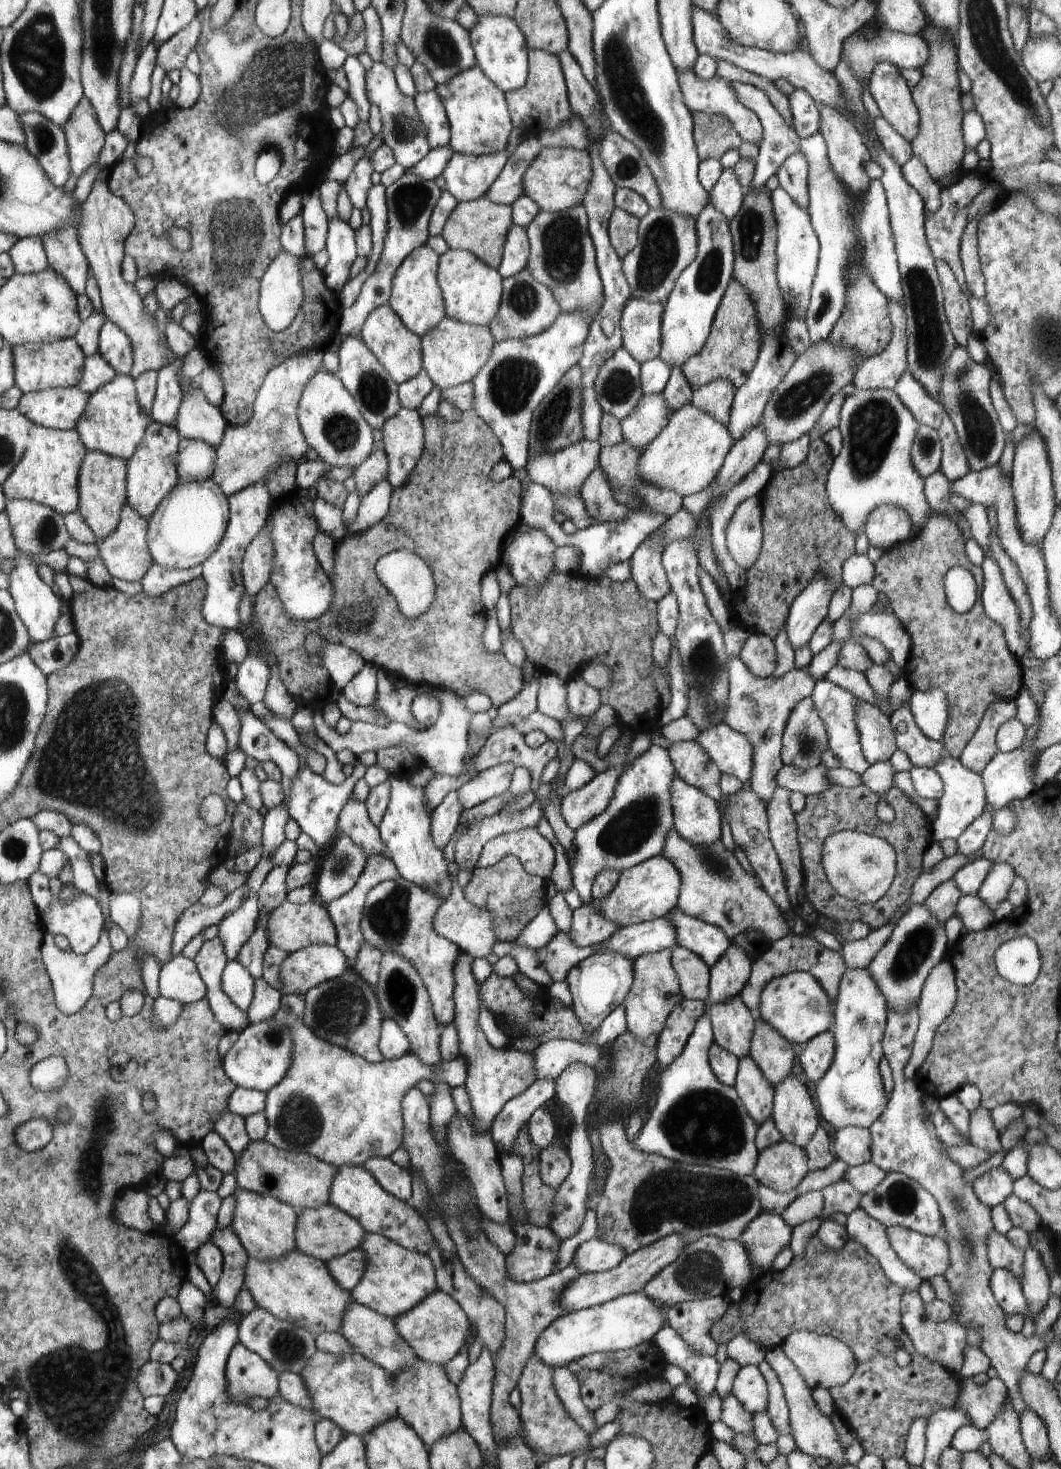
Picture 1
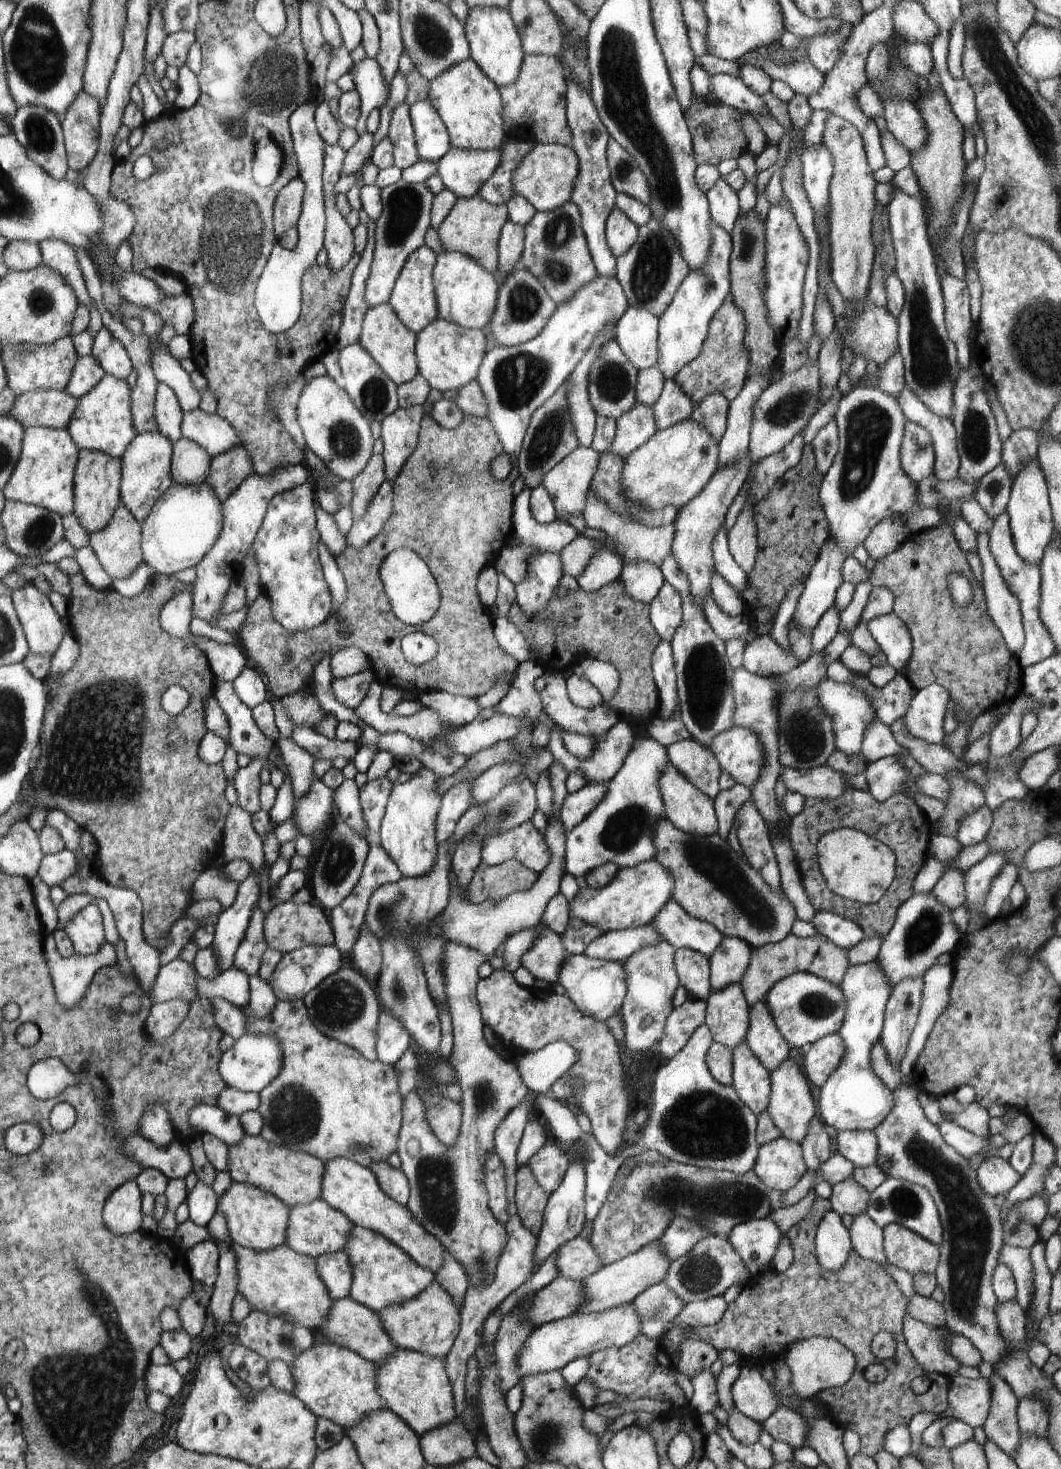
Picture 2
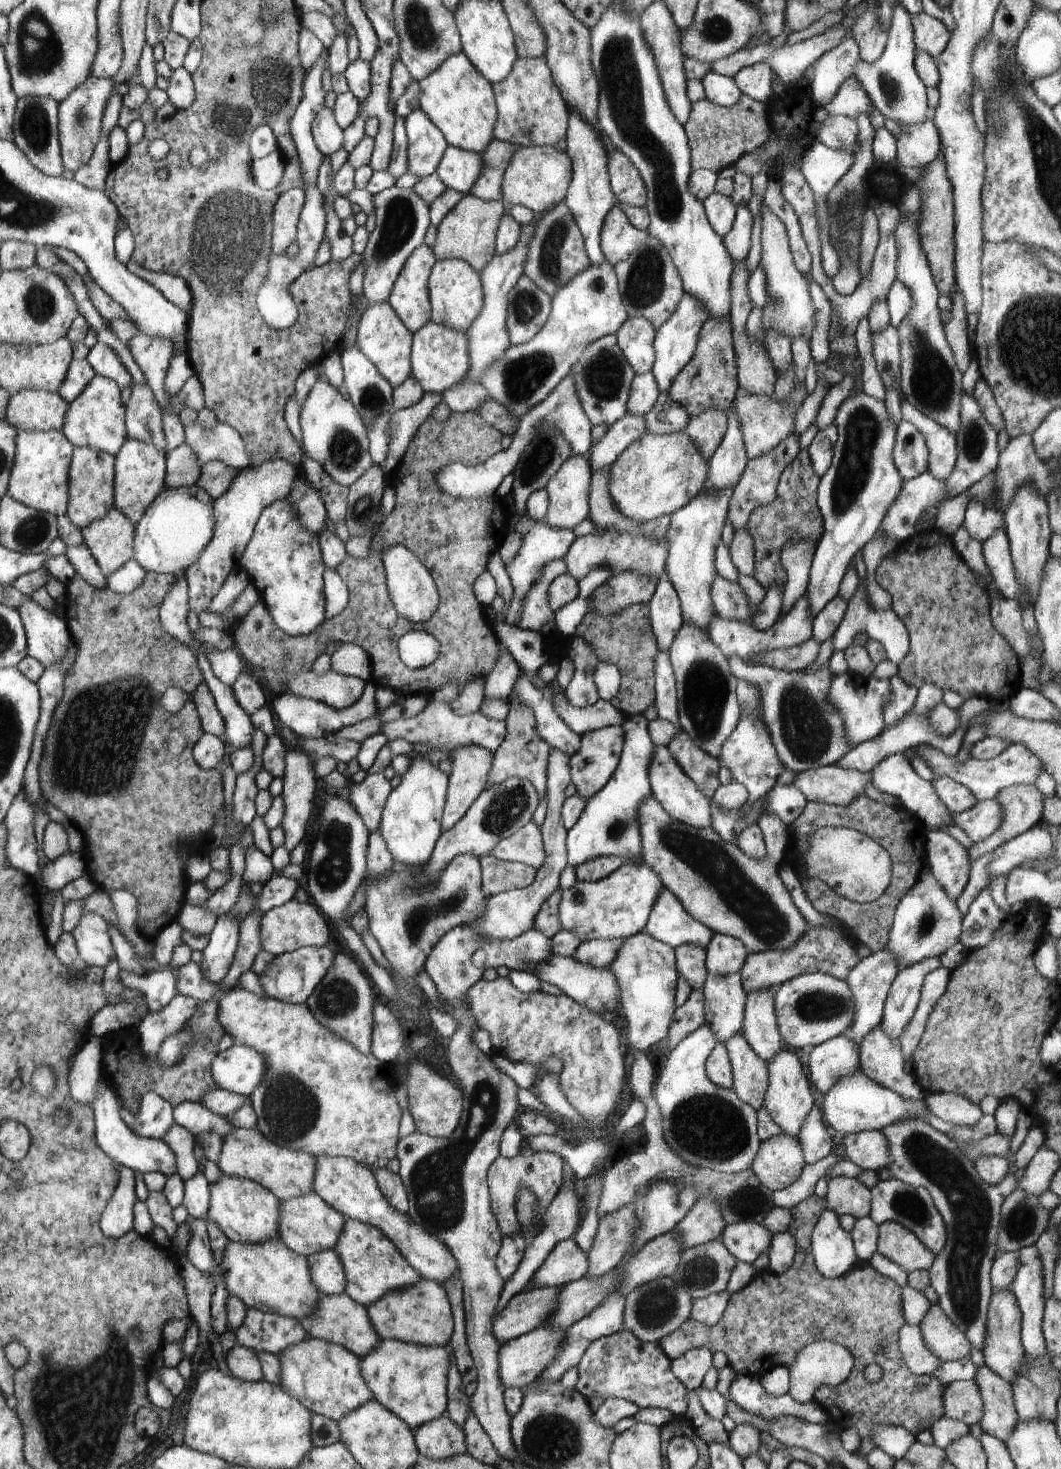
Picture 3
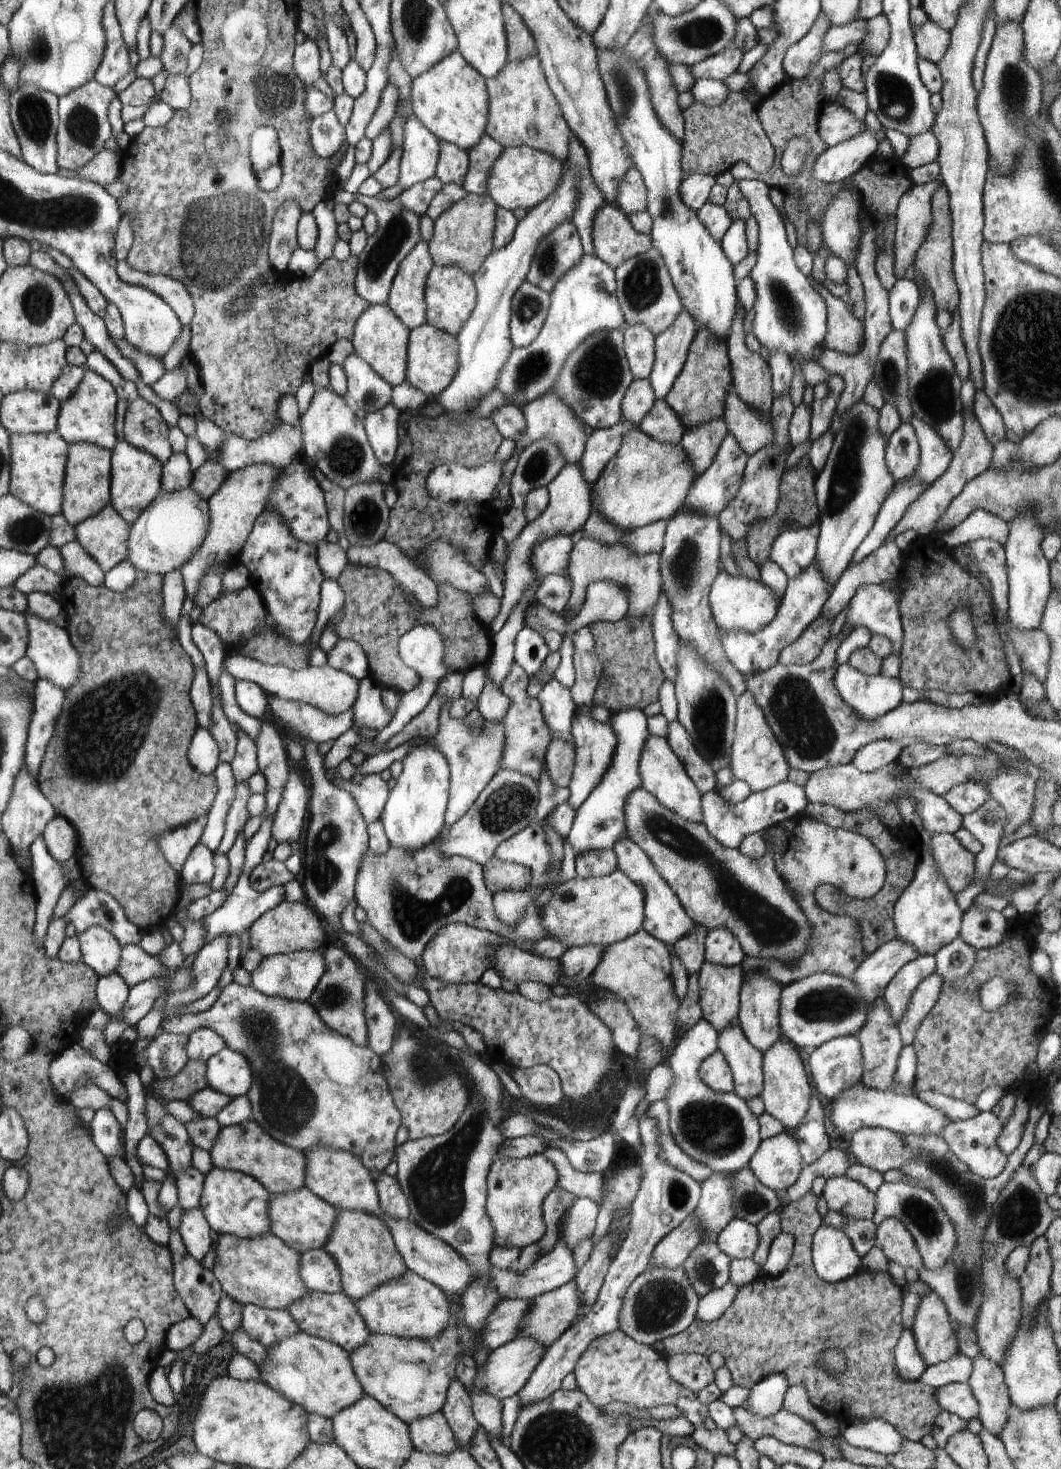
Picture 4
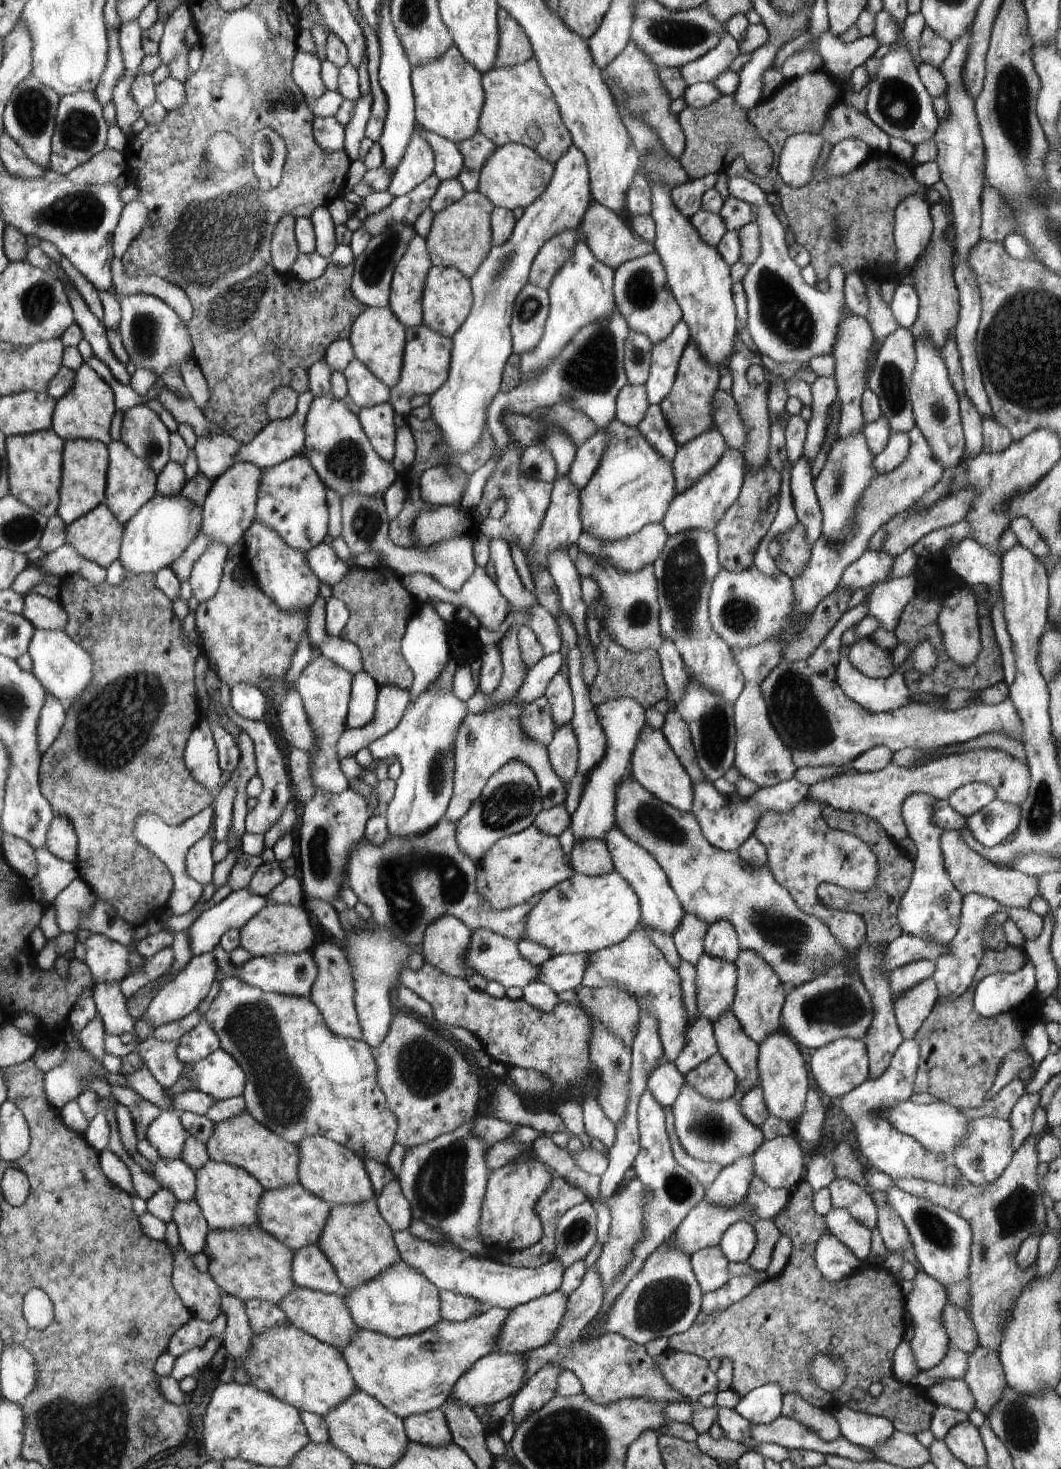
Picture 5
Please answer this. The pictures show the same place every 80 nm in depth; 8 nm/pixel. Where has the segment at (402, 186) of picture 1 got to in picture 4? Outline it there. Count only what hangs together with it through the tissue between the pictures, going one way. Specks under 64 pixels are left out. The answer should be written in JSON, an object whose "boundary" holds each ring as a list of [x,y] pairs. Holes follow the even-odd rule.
{"boundary":[[[355,194],[356,199],[365,204],[369,211],[377,216],[377,230],[367,238],[364,250],[359,254],[357,275],[355,276],[355,291],[360,298],[363,298],[371,305],[386,305],[389,301],[389,294],[393,278],[401,260],[416,246],[421,239],[419,222],[421,217],[413,212],[404,209],[397,200],[380,200],[376,197],[367,197]]]}

